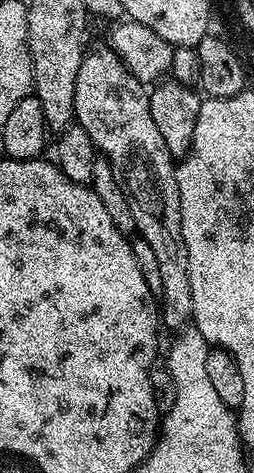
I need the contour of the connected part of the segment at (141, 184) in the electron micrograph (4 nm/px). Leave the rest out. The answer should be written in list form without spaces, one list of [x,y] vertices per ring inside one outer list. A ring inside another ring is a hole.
[[[103,45],[96,51],[88,50],[84,54],[81,69],[77,69],[74,122],[83,127],[85,133],[89,133],[96,152],[113,165],[115,176],[127,194],[138,238],[149,241],[153,254],[157,256],[157,270],[161,273],[162,326],[166,330],[168,327],[171,333],[178,333],[192,322],[193,289],[189,285],[189,249],[185,249],[185,237],[181,237],[181,197],[175,180],[177,167],[165,145],[165,137],[161,137],[157,124],[153,122],[153,113],[149,113],[150,100],[148,88],[139,83],[133,73],[129,73],[121,57],[110,46]]]

